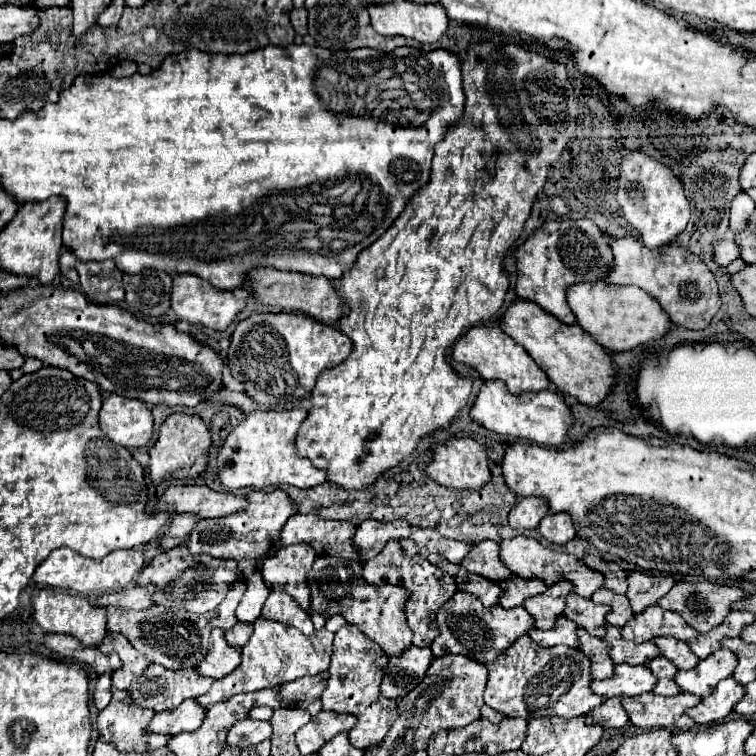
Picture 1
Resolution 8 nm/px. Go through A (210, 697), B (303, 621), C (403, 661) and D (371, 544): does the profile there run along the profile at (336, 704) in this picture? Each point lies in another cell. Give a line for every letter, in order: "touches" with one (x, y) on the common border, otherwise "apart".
A: touches (331, 652)
B: apart
C: touches (381, 682)
D: apart

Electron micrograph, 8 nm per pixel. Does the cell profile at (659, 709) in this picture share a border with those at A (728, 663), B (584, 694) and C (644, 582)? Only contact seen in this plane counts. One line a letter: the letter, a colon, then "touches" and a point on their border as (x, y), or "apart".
A: touches (691, 693)
B: apart
C: apart

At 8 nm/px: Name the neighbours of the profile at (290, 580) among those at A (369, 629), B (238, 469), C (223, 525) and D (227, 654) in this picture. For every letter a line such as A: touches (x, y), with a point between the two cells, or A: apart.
A: touches (308, 583)
B: apart
C: touches (268, 557)
D: apart

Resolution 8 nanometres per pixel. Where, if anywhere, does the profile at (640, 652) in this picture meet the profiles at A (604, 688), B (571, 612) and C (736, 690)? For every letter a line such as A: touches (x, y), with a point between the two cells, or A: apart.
A: touches (630, 664)
B: touches (605, 630)
C: apart

